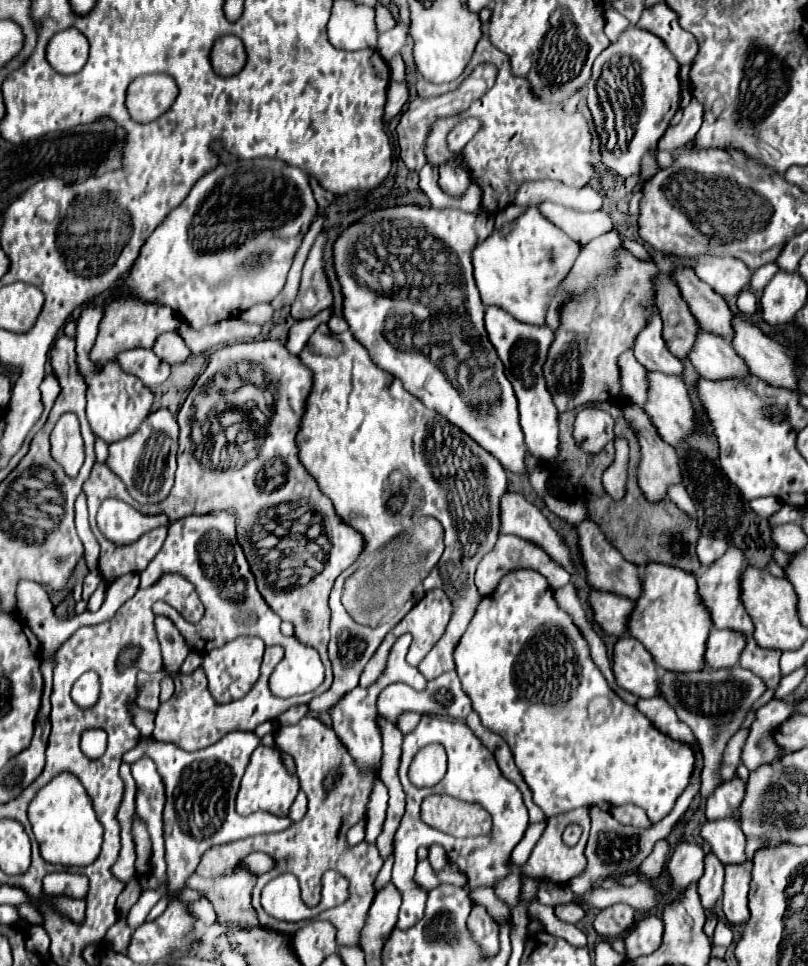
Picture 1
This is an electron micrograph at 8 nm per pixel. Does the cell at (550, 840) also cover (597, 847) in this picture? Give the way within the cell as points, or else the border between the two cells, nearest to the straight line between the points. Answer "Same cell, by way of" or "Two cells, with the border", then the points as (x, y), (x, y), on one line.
Two cells, with the border (567, 885), (576, 876), (583, 874), (587, 868), (585, 849), (591, 830), (589, 807)

